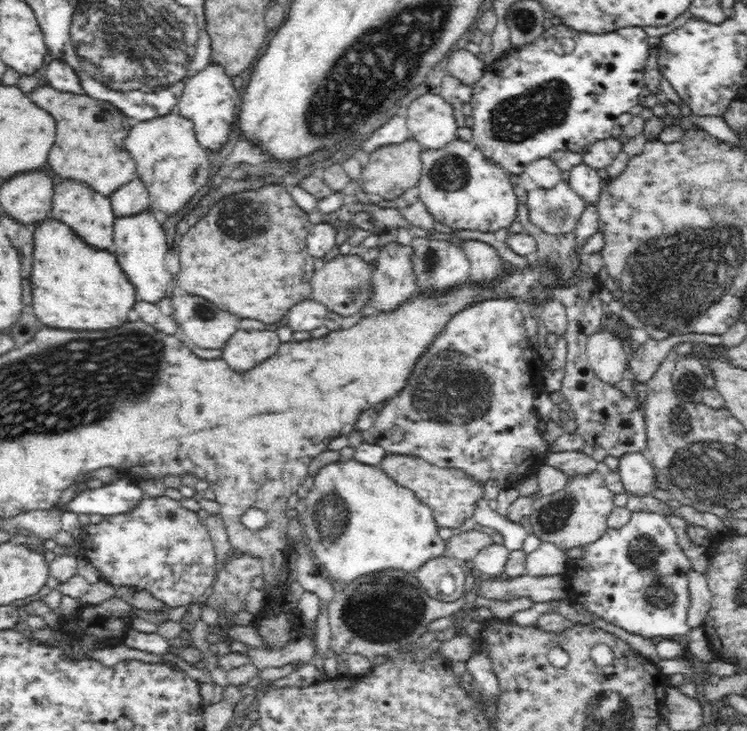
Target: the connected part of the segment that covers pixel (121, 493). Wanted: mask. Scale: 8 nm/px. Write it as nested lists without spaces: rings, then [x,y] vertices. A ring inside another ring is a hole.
[[[126,480],[116,484],[104,485],[94,490],[86,490],[86,494],[78,494],[68,502],[68,510],[76,514],[100,514],[100,516],[114,516],[132,512],[145,499],[144,490],[132,486]]]

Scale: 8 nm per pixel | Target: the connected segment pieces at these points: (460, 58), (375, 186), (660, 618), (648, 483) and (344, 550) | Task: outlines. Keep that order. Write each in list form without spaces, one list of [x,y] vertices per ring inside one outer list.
[[[466,49],[451,52],[447,60],[445,73],[462,84],[472,88],[486,72],[489,61],[482,61],[476,54]]]
[[[414,140],[394,144],[370,152],[370,160],[362,167],[360,180],[369,199],[392,200],[404,194],[408,188],[417,186],[421,173],[421,152],[423,148]]]
[[[634,511],[628,522],[624,526],[617,527],[616,529],[608,529],[604,532],[604,536],[588,545],[584,548],[584,558],[579,560],[573,560],[574,570],[576,570],[574,576],[574,592],[578,592],[579,597],[575,599],[575,602],[580,603],[584,608],[590,610],[592,613],[599,614],[600,617],[604,618],[608,624],[612,626],[618,626],[630,634],[636,634],[636,636],[643,636],[644,638],[664,638],[665,640],[676,640],[676,638],[690,637],[690,630],[687,625],[688,610],[692,606],[691,597],[691,574],[694,571],[694,564],[692,560],[686,556],[684,548],[680,546],[678,542],[678,536],[672,529],[672,526],[668,523],[668,519],[662,514],[645,512],[645,511]]]
[[[623,452],[619,457],[618,474],[629,495],[642,496],[656,488],[656,470],[646,452]]]
[[[353,459],[324,466],[314,477],[313,487],[307,497],[307,508],[298,516],[305,527],[309,554],[316,565],[336,589],[346,589],[360,578],[386,570],[397,570],[412,575],[426,562],[450,556],[447,540],[438,535],[437,522],[432,509],[425,506],[415,492],[396,484],[378,466],[366,466]]]

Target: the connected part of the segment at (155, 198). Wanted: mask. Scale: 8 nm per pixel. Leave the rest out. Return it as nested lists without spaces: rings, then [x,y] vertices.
[[[176,110],[152,120],[132,122],[123,145],[138,163],[137,176],[150,189],[152,207],[157,207],[168,217],[207,184],[211,164],[207,148],[199,141],[194,121]]]

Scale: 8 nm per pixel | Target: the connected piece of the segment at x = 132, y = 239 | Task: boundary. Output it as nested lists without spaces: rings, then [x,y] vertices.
[[[150,209],[137,211],[136,214],[118,215],[114,219],[112,250],[125,276],[136,287],[139,300],[156,303],[164,298],[164,292],[171,282],[171,274],[164,267],[171,243],[172,238],[166,236],[162,224]]]

